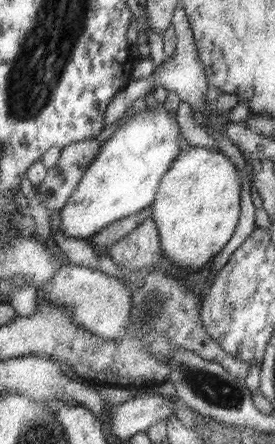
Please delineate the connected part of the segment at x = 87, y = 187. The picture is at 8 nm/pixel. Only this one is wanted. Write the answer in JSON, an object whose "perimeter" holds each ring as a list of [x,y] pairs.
{"perimeter":[[[157,107],[155,110],[145,108],[145,110],[126,117],[111,138],[102,145],[101,152],[93,164],[85,170],[85,176],[78,184],[78,189],[72,194],[70,202],[60,213],[62,222],[59,230],[64,236],[86,240],[94,237],[106,226],[152,207],[158,197],[163,177],[178,160],[179,153],[183,152],[179,144],[180,138],[183,136],[175,120],[175,114],[170,114],[163,107]]]}

